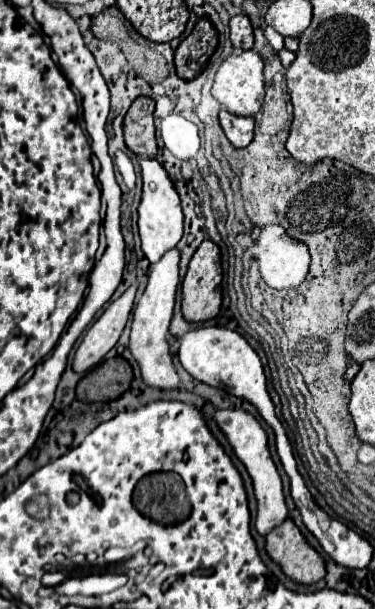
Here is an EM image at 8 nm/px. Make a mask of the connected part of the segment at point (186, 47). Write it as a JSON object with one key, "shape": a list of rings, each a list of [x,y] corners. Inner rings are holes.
{"shape":[[[202,18],[198,20],[192,34],[180,42],[180,46],[174,52],[176,74],[182,80],[192,80],[206,68],[208,58],[214,54],[218,46],[218,34],[212,28],[212,24],[206,18]],[[180,58],[184,58],[182,66],[180,66]]]}

